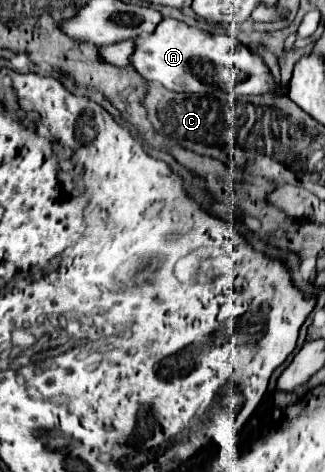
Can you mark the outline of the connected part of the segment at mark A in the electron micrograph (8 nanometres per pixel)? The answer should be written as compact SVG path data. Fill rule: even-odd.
M165 18L159 22L153 34L147 38L135 38L133 42L135 54L131 54L129 64L137 74L143 76L143 80L157 82L167 90L197 94L205 94L215 88L223 88L225 92L235 94L281 92L261 58L249 52L249 48L237 42L237 38L229 38L225 34L209 34L179 20Z

